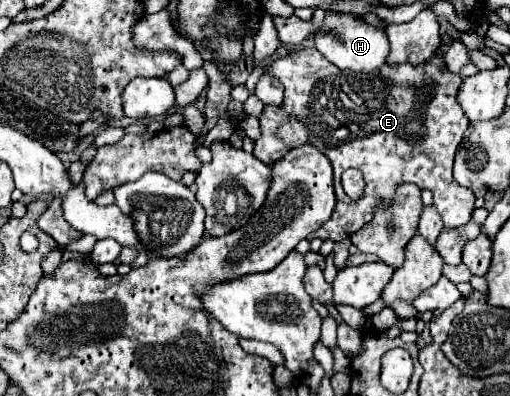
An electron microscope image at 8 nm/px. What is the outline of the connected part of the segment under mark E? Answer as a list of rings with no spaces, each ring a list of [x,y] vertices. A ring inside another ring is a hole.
[[[314,47],[292,51],[290,57],[278,57],[264,67],[284,87],[282,107],[266,105],[260,119],[262,135],[254,145],[254,155],[266,165],[274,165],[286,155],[286,145],[278,137],[282,121],[296,117],[308,129],[308,143],[322,151],[334,167],[336,209],[332,217],[310,239],[342,241],[374,219],[376,205],[394,197],[402,183],[414,183],[434,195],[434,209],[442,215],[446,229],[462,227],[470,221],[474,193],[460,187],[452,177],[452,163],[468,117],[456,103],[462,77],[446,71],[442,57],[432,57],[422,65],[382,65],[374,73],[352,73],[332,65]],[[348,167],[358,167],[364,175],[364,195],[354,201],[340,185],[340,175]]]

